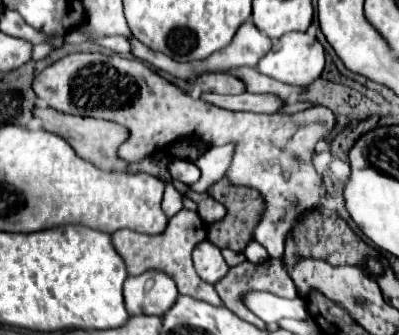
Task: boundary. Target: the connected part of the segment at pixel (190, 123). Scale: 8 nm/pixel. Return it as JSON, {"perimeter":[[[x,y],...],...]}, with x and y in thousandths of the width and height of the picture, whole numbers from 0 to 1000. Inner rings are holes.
{"perimeter":[[[178,158],[138,182],[88,230],[83,266],[103,301],[153,337],[273,355],[318,379],[323,409],[298,439],[298,469],[308,469],[318,487],[348,487],[464,409],[494,409],[529,439],[584,427],[594,445],[564,528],[584,552],[634,558],[659,582],[669,618],[634,707],[669,743],[679,767],[709,767],[714,713],[759,636],[805,624],[805,600],[815,588],[810,528],[784,493],[784,463],[794,427],[835,391],[845,355],[820,319],[784,319],[734,343],[694,337],[704,319],[714,319],[724,290],[739,278],[749,284],[764,260],[699,248],[629,200],[599,200],[574,218],[609,236],[619,248],[619,272],[629,272],[609,284],[549,284],[549,313],[579,313],[579,331],[529,313],[529,290],[519,290],[524,307],[509,296],[484,296],[474,278],[393,224],[348,176],[258,158]],[[669,278],[689,278],[714,301],[699,301],[699,290],[669,290]]]}

